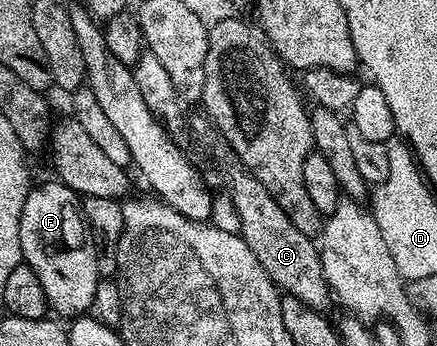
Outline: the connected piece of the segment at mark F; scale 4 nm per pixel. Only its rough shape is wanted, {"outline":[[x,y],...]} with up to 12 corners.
{"outline":[[57,180],[20,212],[25,265],[66,320],[94,305],[98,250]]}

